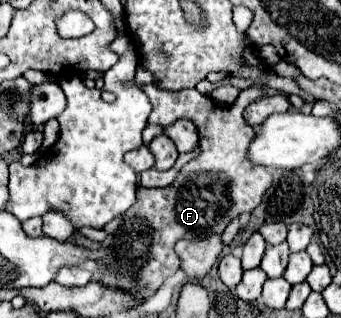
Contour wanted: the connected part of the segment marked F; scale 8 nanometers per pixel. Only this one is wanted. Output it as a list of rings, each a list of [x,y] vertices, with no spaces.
[[[144,85],[144,93],[150,97],[152,113],[148,123],[172,125],[176,119],[190,119],[198,127],[202,153],[194,161],[186,163],[172,185],[162,189],[138,187],[136,203],[132,209],[114,217],[104,229],[108,233],[104,247],[110,251],[106,259],[98,259],[98,281],[108,287],[118,287],[124,291],[150,293],[156,291],[164,279],[178,271],[180,259],[174,253],[174,245],[180,239],[198,239],[212,233],[220,235],[226,225],[240,213],[254,211],[268,187],[272,185],[272,175],[262,165],[252,165],[248,161],[248,145],[256,131],[244,121],[242,111],[250,101],[258,101],[266,93],[260,87],[250,87],[240,91],[237,99],[228,107],[218,107],[208,95],[198,93],[198,89],[156,89],[156,85]]]

